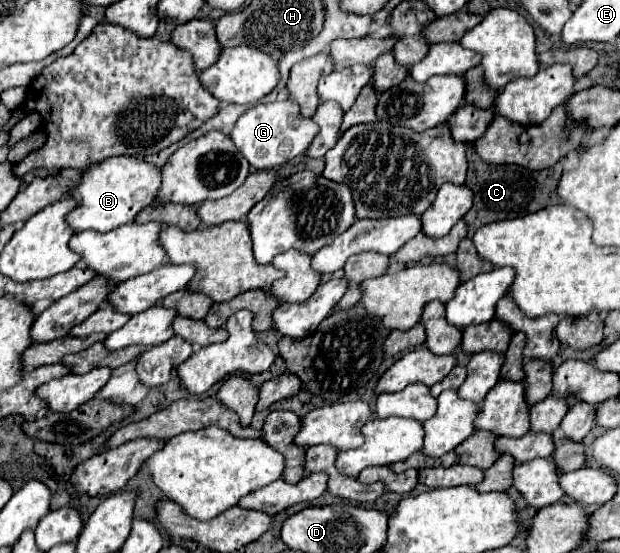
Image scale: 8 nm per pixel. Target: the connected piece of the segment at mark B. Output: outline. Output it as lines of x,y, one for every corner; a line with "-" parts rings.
109,157
107,161
95,163
83,175
81,185
71,193
79,201
79,207
67,215
67,223
75,231
111,231
125,223
131,223
139,211
155,201
161,185
161,167
141,161
137,157

